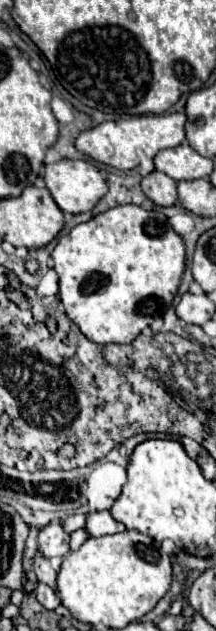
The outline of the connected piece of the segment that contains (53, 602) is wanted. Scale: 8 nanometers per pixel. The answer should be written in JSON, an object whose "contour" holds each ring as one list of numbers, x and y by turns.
{"contour":[[42,583,36,587,36,599,38,599,38,603,40,603,42,607,46,607,46,609,50,609,50,611,60,605,60,599,56,597,54,589,50,589,48,585,42,585]]}

